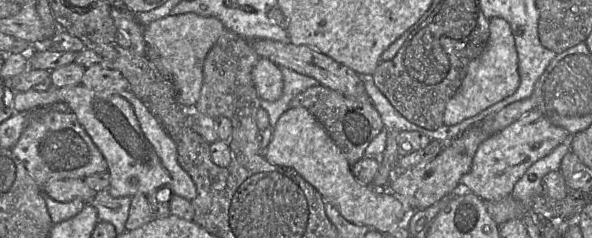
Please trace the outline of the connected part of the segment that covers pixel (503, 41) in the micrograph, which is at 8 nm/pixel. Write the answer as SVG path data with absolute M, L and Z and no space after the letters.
M501 17L489 20L490 36L483 53L471 61L461 86L448 101L444 124L455 125L513 94L520 84L518 53L509 22Z

